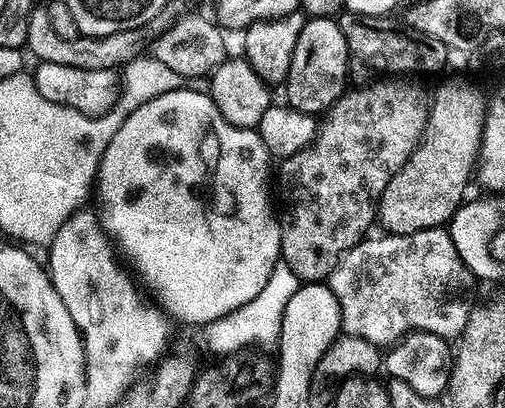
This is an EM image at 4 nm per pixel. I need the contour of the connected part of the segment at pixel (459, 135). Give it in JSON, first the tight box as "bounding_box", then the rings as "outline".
{"bounding_box":[377,82,487,234],"outline":[[[445,82],[432,93],[431,109],[429,111],[429,123],[421,142],[414,152],[403,164],[403,168],[387,184],[377,204],[377,218],[382,231],[391,234],[410,234],[420,230],[432,230],[441,228],[463,204],[466,197],[465,189],[474,177],[475,167],[481,153],[481,133],[485,127],[485,111],[487,109],[486,97],[482,97],[469,82]]]}

